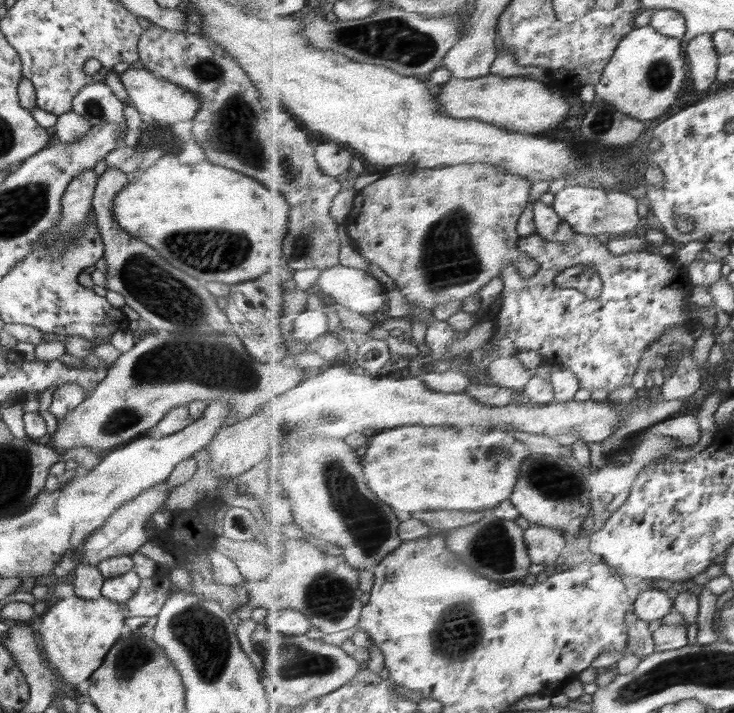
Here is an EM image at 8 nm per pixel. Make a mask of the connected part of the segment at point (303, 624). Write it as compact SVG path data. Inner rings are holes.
M286 609L283 611L273 611L267 615L263 625L266 630L272 632L283 632L289 636L302 636L315 634L312 621L304 612L296 609Z

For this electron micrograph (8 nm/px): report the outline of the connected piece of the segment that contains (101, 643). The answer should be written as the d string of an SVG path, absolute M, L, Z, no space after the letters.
M75 594L61 599L35 620L35 631L40 634L51 668L60 674L63 684L74 687L89 680L92 672L99 668L116 641L122 637L124 615L121 605L100 595L96 600L84 600Z

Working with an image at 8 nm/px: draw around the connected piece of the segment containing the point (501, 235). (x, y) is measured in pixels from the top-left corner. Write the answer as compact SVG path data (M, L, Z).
M480 163L388 174L359 192L354 211L345 225L351 239L359 246L359 252L395 279L410 306L424 305L435 310L440 304L464 301L480 294L495 278L503 276L507 266L518 266L526 278L542 268L538 261L526 258L526 254L518 250L518 243L523 238L518 234L518 225L532 204L530 191L533 185L524 176Z

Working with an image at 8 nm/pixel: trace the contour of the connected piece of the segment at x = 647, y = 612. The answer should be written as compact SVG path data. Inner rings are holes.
M657 586L644 589L637 600L634 600L634 613L648 622L660 620L676 611L674 595Z

